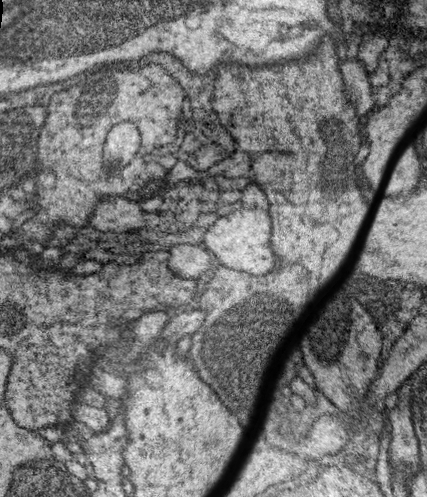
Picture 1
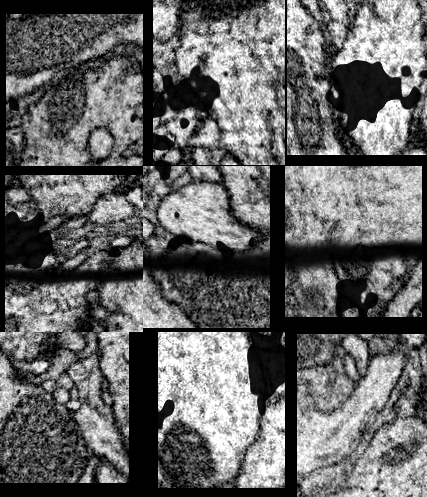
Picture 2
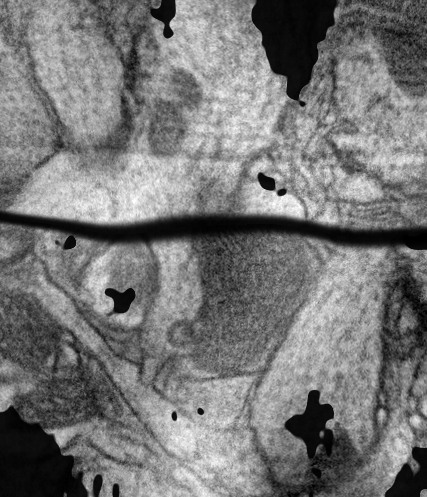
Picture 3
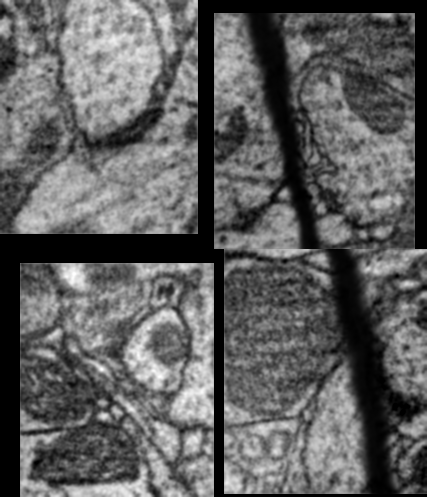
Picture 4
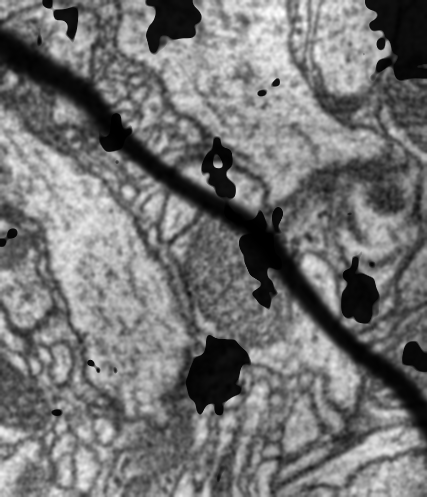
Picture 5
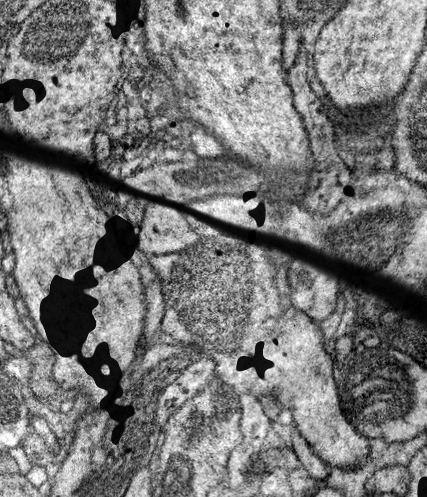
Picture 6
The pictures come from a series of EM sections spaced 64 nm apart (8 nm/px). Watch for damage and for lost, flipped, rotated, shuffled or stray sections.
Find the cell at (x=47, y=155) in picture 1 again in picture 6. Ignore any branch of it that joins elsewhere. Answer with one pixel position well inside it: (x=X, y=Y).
(x=63, y=72)

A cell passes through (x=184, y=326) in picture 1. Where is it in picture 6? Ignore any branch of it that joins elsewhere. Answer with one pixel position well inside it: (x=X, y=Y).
(x=165, y=231)

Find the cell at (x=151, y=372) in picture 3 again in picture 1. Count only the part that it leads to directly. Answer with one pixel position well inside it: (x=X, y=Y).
(x=305, y=391)

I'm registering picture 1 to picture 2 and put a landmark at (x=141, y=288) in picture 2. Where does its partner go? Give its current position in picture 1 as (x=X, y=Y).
(x=161, y=350)

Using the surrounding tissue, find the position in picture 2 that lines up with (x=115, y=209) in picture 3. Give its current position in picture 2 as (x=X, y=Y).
(x=356, y=196)

